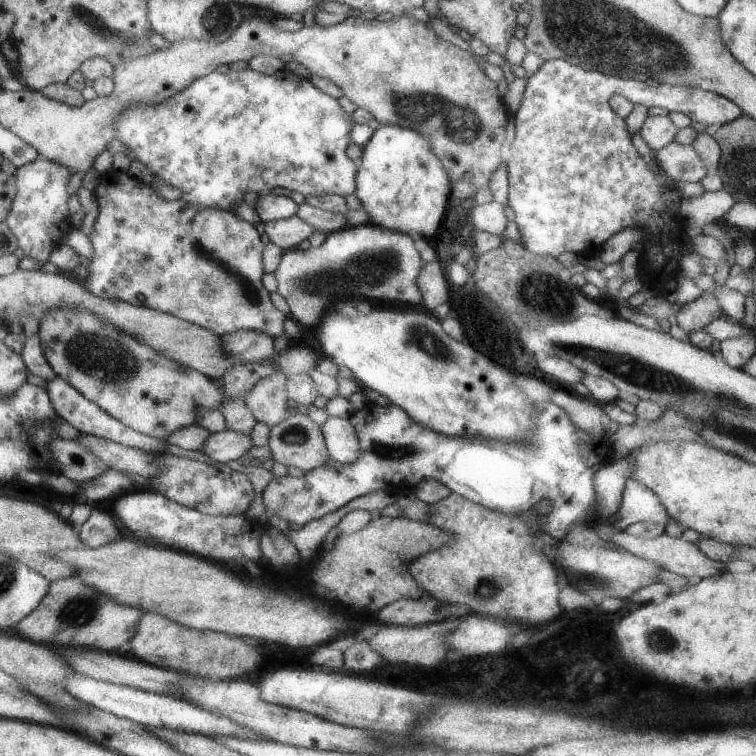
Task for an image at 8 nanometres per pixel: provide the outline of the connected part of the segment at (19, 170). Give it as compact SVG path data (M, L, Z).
M38 156L30 163L16 167L16 195L4 223L16 238L18 247L29 258L47 262L54 246L61 245L72 225L67 214L67 184L73 174L62 164Z

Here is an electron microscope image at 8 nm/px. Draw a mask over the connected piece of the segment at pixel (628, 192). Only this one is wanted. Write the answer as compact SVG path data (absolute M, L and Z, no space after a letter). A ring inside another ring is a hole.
M549 59L527 78L520 106L511 116L514 119L514 139L505 152L508 176L507 205L513 210L514 222L520 233L522 246L536 255L557 257L561 252L574 252L579 256L591 256L602 248L602 244L616 232L626 226L638 226L646 232L643 248L645 269L639 277L644 284L657 289L665 281L679 273L680 256L683 243L678 206L671 196L671 189L662 174L654 176L647 167L647 158L640 158L631 145L622 118L610 109L609 97L624 96L633 104L646 108L659 106L668 111L678 111L690 120L705 125L721 126L739 118L744 112L719 93L692 86L671 86L658 83L648 86L645 81L634 78L619 78L580 66L569 64L563 59Z

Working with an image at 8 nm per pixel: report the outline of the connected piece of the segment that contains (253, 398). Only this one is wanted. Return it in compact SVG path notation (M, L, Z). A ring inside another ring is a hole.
M275 373L258 380L244 396L245 406L252 412L254 419L266 424L269 428L287 418L287 398L285 390L286 376L283 373Z

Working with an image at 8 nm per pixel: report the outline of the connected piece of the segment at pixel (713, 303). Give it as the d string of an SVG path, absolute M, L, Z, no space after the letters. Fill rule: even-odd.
M708 290L676 311L676 321L684 337L690 332L701 330L708 322L721 316L721 307Z

